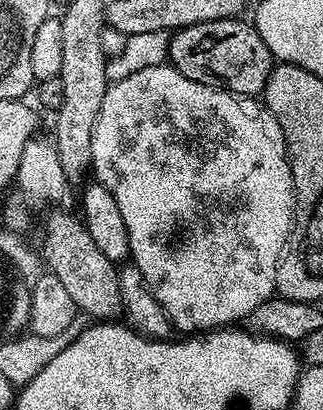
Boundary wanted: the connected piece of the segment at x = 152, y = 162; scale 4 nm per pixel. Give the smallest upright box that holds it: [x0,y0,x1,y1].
[91,62,293,334]

